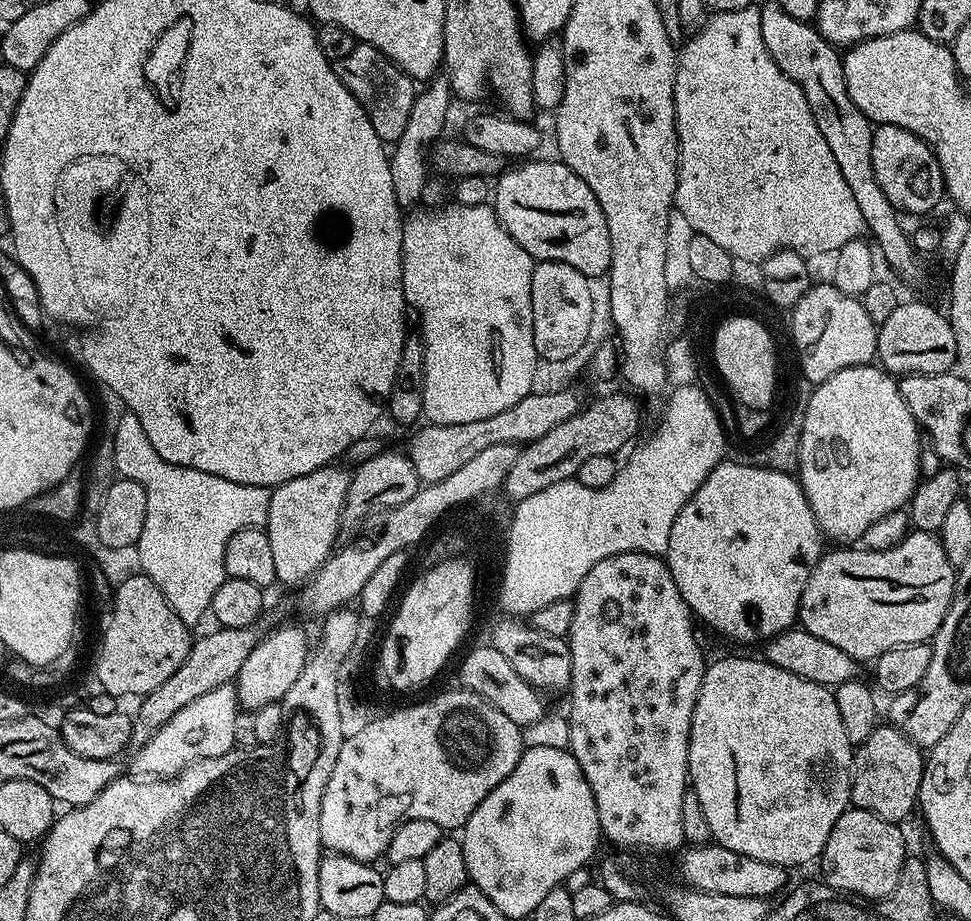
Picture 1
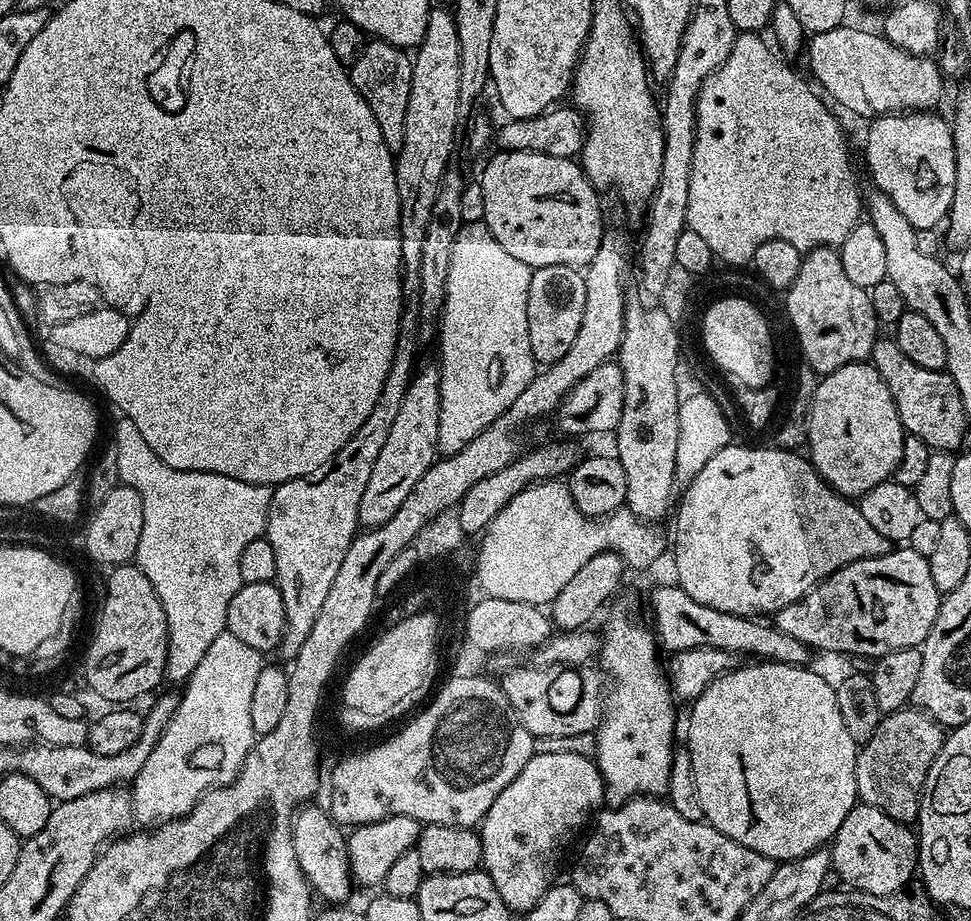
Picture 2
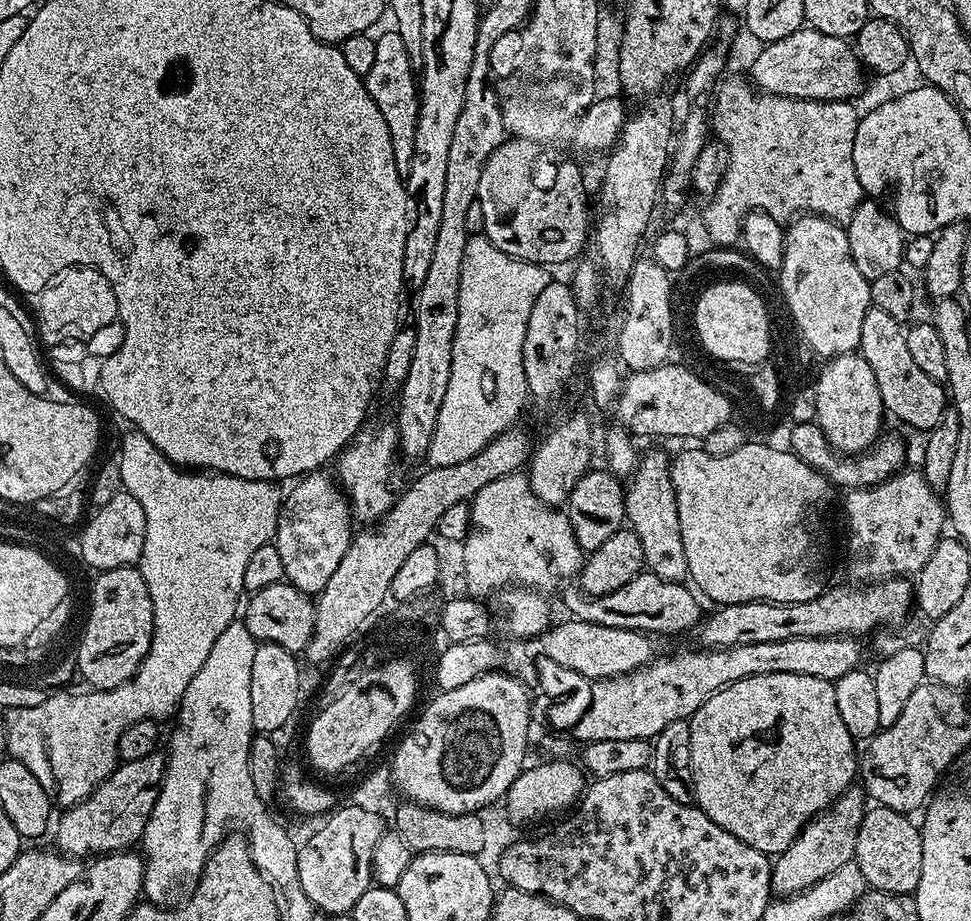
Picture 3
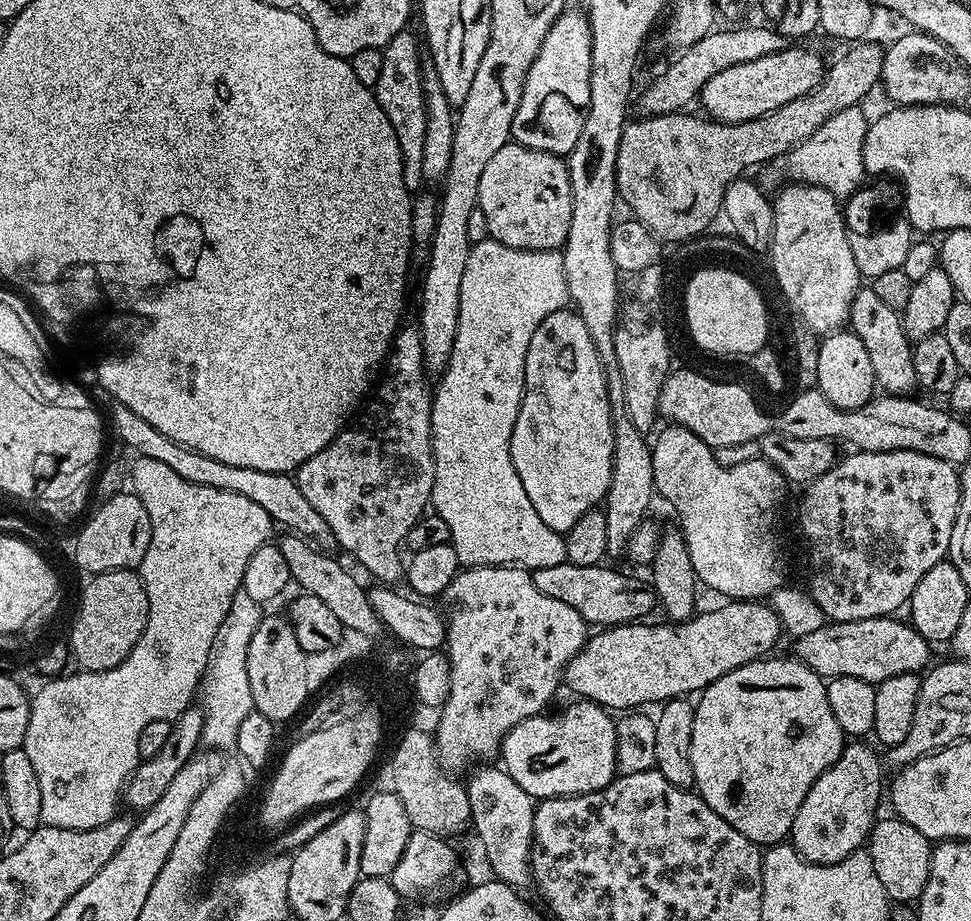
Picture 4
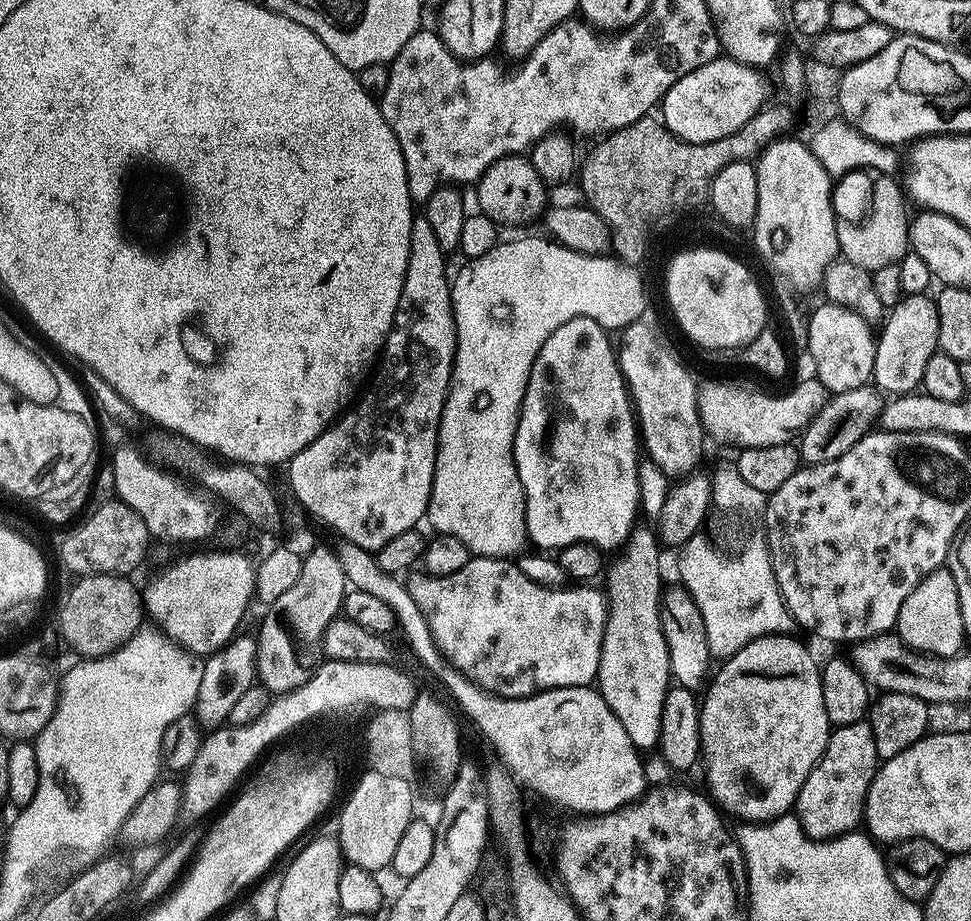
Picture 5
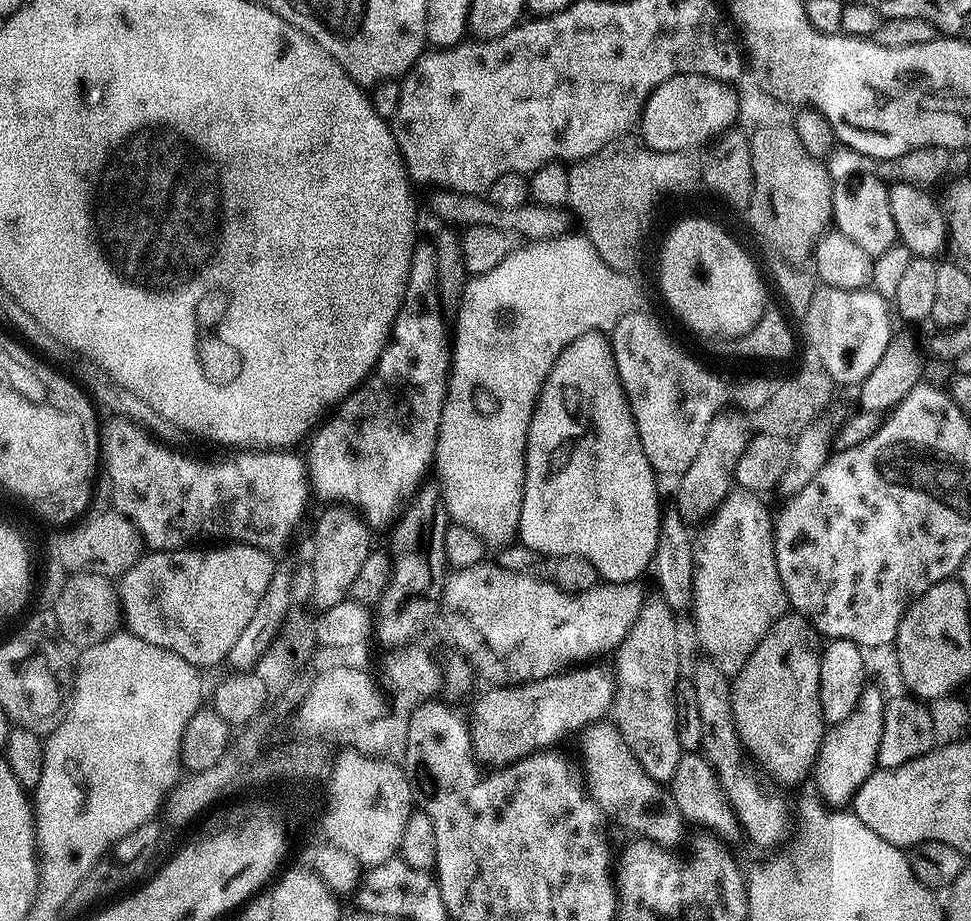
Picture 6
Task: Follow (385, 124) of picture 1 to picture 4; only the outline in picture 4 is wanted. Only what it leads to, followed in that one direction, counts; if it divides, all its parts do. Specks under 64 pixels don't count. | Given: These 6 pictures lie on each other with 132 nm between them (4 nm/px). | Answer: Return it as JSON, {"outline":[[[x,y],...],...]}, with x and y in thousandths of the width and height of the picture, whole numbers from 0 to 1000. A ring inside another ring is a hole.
{"outline":[[[424,33],[406,37],[394,52],[393,80],[386,93],[387,109],[393,115],[406,145],[410,145],[410,159],[414,167],[414,193],[421,206],[428,206],[435,200],[435,156],[439,150],[439,115],[433,84],[435,68],[435,48]]]}

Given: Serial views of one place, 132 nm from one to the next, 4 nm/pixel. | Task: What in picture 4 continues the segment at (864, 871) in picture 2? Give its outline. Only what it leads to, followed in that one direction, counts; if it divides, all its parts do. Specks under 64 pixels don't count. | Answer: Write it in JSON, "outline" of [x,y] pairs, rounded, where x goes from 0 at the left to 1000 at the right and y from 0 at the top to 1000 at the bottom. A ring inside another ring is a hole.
{"outline":[[[903,889],[893,910],[892,924],[900,940],[900,949],[904,949],[904,958],[908,958],[916,978],[946,978],[950,966],[958,953],[961,920],[961,913],[956,912],[950,906],[945,906],[945,901],[941,901],[941,897],[937,897],[932,890]]]}

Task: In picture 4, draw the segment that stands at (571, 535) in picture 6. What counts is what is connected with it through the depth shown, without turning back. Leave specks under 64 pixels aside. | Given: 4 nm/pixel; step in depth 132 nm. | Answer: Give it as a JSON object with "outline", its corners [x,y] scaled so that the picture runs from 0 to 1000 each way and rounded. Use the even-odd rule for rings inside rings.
{"outline":[[[579,333],[566,341],[566,345],[558,345],[554,358],[550,358],[550,367],[546,367],[540,398],[540,431],[525,476],[525,497],[550,554],[554,554],[554,562],[558,562],[566,575],[578,580],[586,578],[599,558],[622,546],[632,502],[630,438],[626,431],[622,395],[612,376],[612,367],[608,367],[604,350],[599,350],[592,337]]]}

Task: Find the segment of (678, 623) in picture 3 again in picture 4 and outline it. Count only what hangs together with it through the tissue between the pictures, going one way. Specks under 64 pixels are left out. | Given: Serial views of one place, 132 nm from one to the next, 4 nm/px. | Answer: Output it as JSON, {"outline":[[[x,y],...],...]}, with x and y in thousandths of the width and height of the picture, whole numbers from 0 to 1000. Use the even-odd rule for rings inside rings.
{"outline":[[[584,610],[575,615],[558,615],[547,618],[548,631],[558,645],[583,654],[590,662],[595,662],[607,680],[633,680],[662,674],[677,659],[676,644],[666,633],[658,634],[655,630],[643,630],[639,621],[630,617],[612,615],[591,615]]]}

